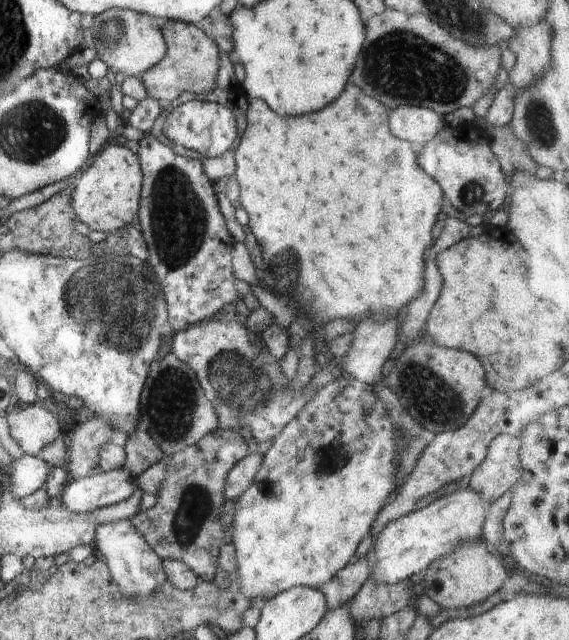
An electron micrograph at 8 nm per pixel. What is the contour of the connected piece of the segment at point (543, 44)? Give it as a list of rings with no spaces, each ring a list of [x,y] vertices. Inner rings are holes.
[[[542,21],[528,28],[515,28],[514,38],[508,41],[516,56],[513,69],[508,72],[509,84],[518,90],[530,88],[550,68],[552,26]]]

